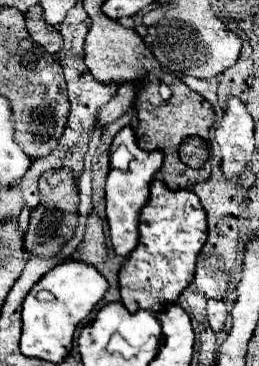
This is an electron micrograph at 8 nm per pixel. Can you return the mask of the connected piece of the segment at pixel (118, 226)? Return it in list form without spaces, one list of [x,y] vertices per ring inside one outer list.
[[[124,127],[118,131],[118,135],[112,141],[112,149],[118,145],[126,145],[128,151],[134,155],[134,161],[130,161],[128,173],[112,169],[106,181],[106,215],[108,215],[108,225],[110,225],[110,241],[114,245],[114,251],[118,255],[130,255],[136,245],[138,245],[138,217],[142,207],[148,203],[150,195],[150,181],[154,179],[154,173],[162,167],[162,151],[144,151],[138,147],[138,139],[134,133],[134,127]]]

